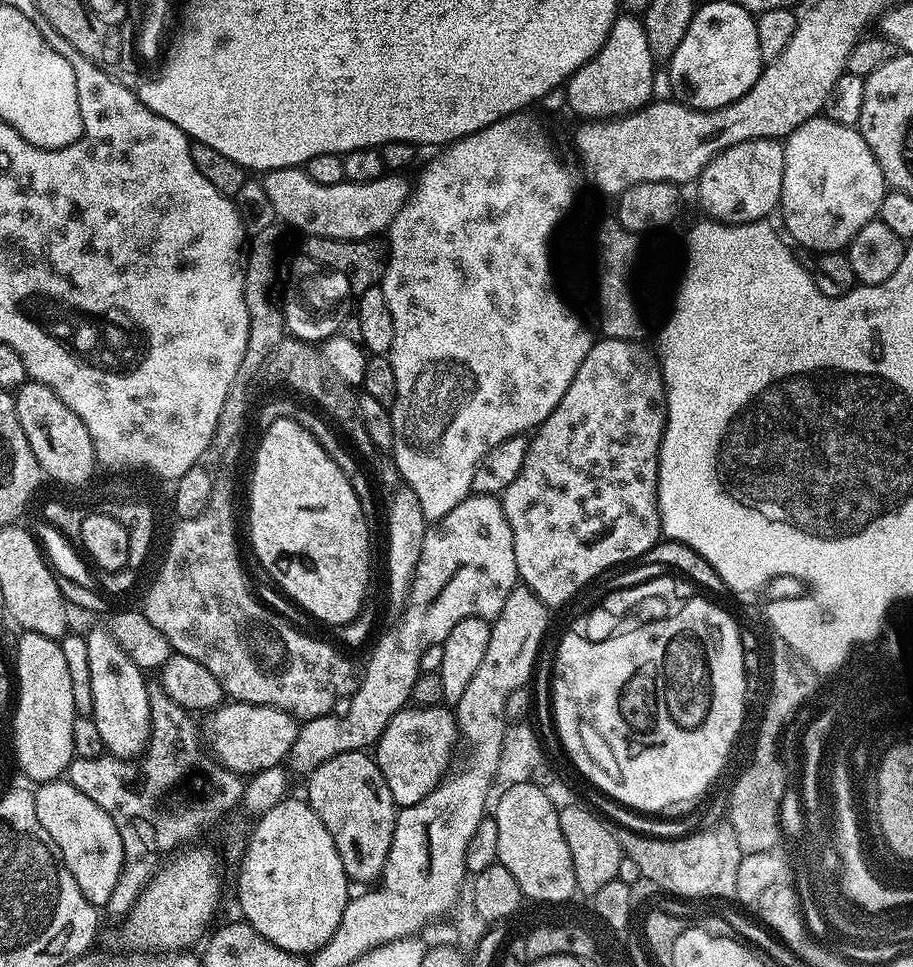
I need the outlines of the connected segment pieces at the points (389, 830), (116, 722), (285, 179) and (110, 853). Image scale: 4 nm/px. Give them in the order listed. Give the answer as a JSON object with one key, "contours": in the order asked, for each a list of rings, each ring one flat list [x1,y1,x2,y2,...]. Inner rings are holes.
{"contours":[[[364,750,338,754,307,773,306,780,306,802,318,814,322,826,326,826,330,838,334,838,349,881,379,881,390,854,398,805,392,800,390,786,386,786,375,759]],[[92,626,86,632,86,655,90,657,90,690,92,691,92,721,102,734,105,749,113,757,139,757,148,747,150,726,150,702,148,701,149,681,144,680,145,673,118,646,111,631,104,626]],[[303,167,274,168,265,171,262,183,277,217,297,228,304,236,325,236,339,240,368,240,387,233,405,204,410,200,410,184,400,174,386,174,374,182,321,186,305,174]],[[64,778,35,785,34,810,38,810,38,822,54,838,66,870,74,874,74,882,78,882,86,902,103,909,110,902,110,894,114,894,114,886,118,886,118,874,124,869,122,834,118,834,110,814]]]}

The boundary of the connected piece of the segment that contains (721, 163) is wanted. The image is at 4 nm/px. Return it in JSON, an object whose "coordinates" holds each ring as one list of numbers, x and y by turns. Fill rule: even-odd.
{"coordinates":[[747,140,715,156,698,181,700,204,711,219,722,224,763,221,777,211,782,190,784,146,780,140]]}

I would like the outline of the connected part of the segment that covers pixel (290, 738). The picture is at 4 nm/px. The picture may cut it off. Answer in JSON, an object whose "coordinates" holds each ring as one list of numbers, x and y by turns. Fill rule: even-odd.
{"coordinates":[[228,702,215,709,210,719,211,751,230,771,241,774,255,774,267,768,283,765,289,759,298,731,297,717,281,708,271,708,265,704]]}

